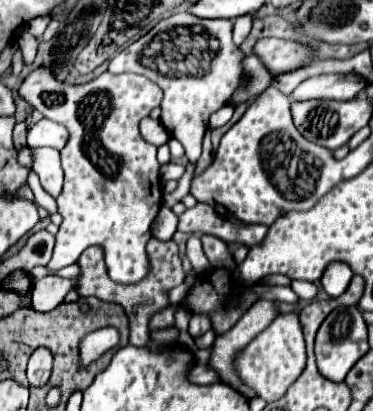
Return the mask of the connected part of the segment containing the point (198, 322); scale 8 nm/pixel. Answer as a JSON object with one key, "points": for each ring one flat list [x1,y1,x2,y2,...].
{"points":[[193,314,193,316,191,316,189,334,191,334,193,338,199,338,199,336,205,334,209,328,211,328,211,322,209,322,207,316,203,316,203,314]]}

